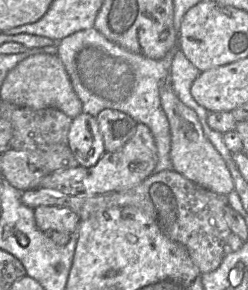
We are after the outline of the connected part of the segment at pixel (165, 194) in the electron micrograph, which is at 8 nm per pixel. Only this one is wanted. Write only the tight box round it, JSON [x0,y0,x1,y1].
[21,170,230,274]

